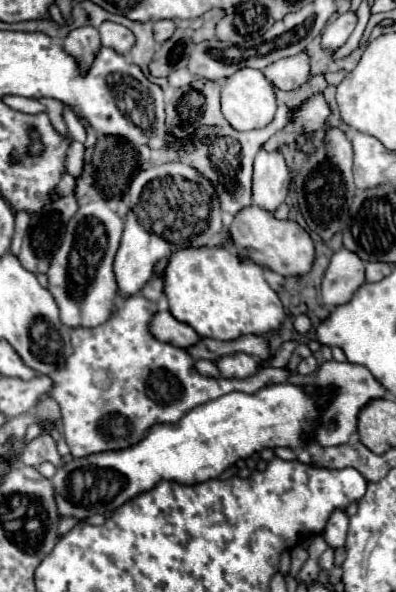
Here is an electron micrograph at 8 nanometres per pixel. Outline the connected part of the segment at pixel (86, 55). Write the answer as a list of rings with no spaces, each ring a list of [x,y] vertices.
[[[81,26],[81,28],[73,28],[65,38],[63,38],[63,46],[65,50],[75,56],[81,64],[83,70],[87,70],[101,46],[101,38],[97,28],[93,26]]]

